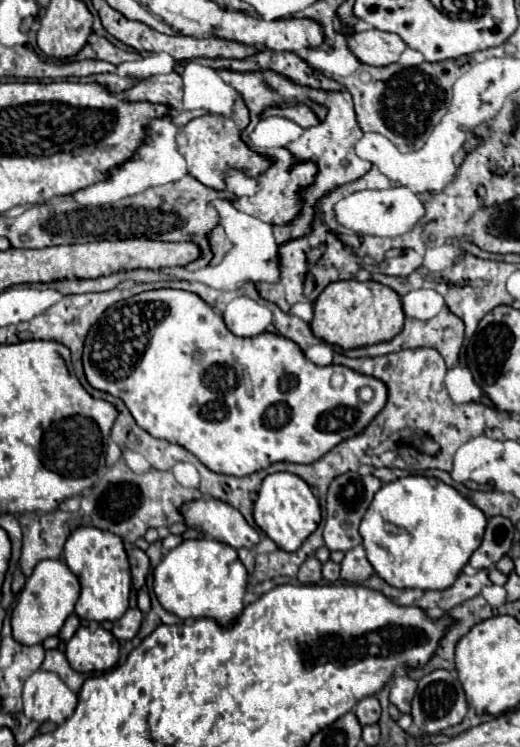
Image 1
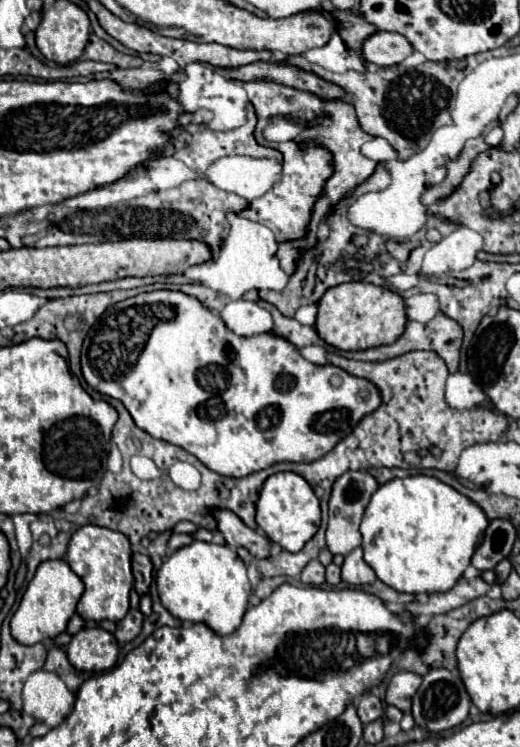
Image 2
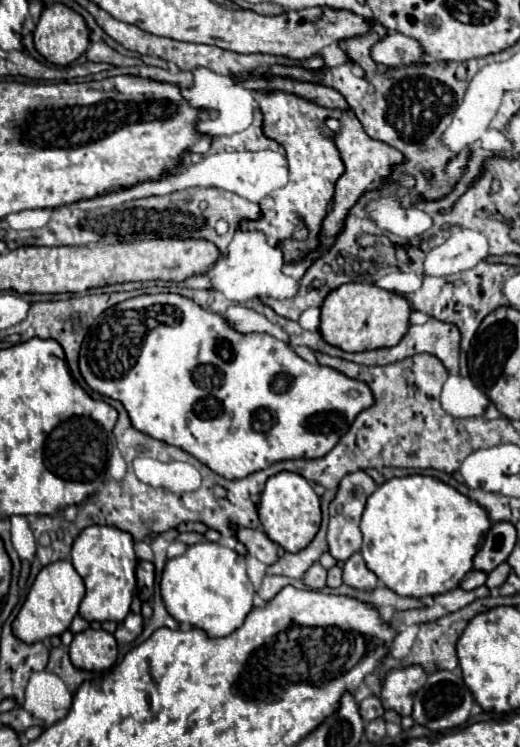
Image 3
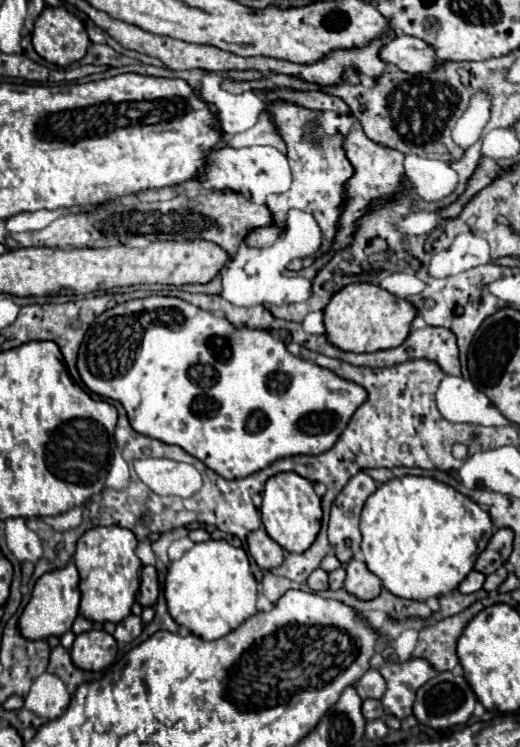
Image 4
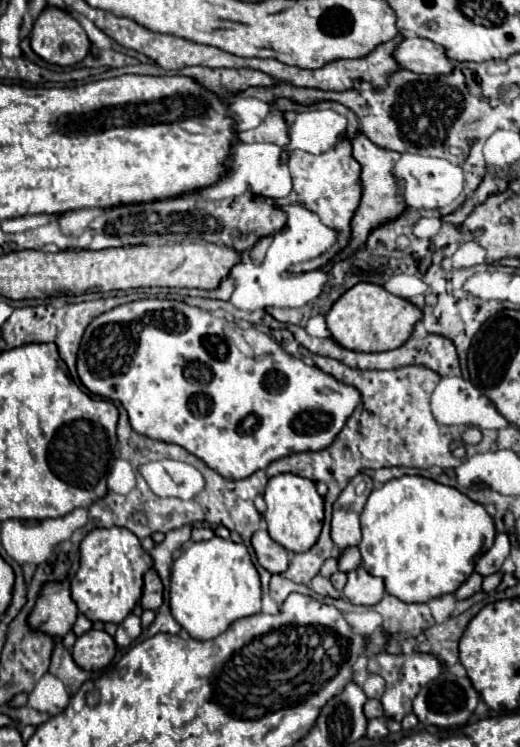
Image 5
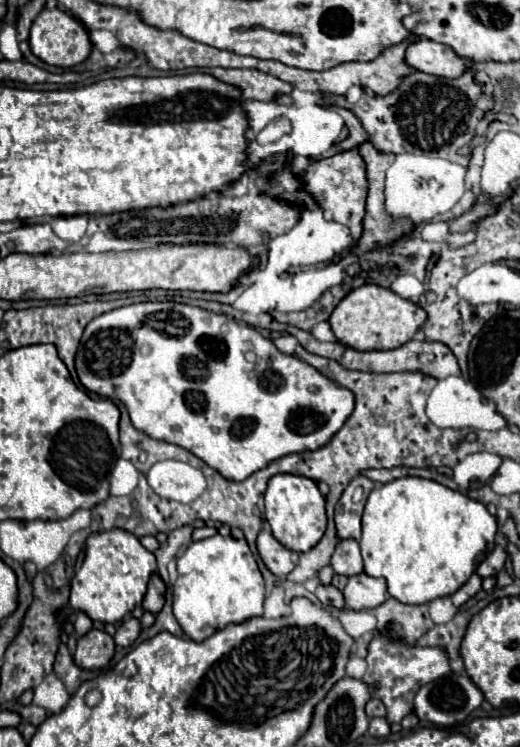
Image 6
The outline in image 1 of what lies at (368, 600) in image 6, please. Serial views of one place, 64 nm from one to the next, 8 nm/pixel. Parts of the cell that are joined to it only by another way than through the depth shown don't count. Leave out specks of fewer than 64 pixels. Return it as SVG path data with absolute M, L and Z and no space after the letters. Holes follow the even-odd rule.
M356 546L356 548L348 550L340 566L342 566L342 574L340 574L342 580L346 580L350 584L362 584L364 580L374 576L374 568L366 560L366 554L364 554L362 546Z

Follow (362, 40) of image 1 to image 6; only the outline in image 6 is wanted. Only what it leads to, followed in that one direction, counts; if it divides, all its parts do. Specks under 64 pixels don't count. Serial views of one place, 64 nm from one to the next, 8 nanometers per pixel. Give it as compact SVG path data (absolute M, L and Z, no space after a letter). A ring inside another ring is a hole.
M420 38L406 50L406 62L414 70L434 74L440 78L456 78L470 64L462 56L456 56L452 48L426 38Z

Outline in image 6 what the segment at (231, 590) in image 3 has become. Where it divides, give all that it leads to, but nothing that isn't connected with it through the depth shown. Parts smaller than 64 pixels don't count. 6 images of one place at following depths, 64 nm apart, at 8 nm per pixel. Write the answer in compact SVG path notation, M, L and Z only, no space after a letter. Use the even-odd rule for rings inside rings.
M214 534L210 538L190 542L186 552L178 558L178 580L172 590L172 608L178 624L182 626L184 634L194 640L202 642L208 636L212 636L216 630L228 626L228 624L242 624L250 618L264 616L264 578L258 568L258 562L244 538L236 540L232 536L220 536Z

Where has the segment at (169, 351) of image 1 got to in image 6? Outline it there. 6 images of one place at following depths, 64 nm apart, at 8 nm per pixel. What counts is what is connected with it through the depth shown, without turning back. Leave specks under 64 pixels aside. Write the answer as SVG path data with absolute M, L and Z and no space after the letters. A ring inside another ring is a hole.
M142 302L142 304L116 308L112 312L106 312L102 316L94 318L86 326L84 336L80 340L80 348L76 352L76 372L78 372L80 382L90 392L96 392L104 398L122 400L124 406L128 408L128 414L130 414L134 428L142 430L150 438L164 440L164 442L178 444L178 446L186 448L188 452L192 452L200 460L204 460L210 468L220 472L226 480L246 480L256 470L266 468L272 460L278 460L286 454L304 452L304 450L318 450L342 428L342 424L346 422L346 418L354 410L354 394L348 388L334 386L332 380L322 376L316 368L302 362L300 358L282 354L280 350L276 350L272 340L264 338L258 330L248 328L248 326L240 326L240 324L228 320L224 314L214 314L214 312L208 312L208 310L202 310L196 306L188 306L188 304L178 304L178 302Z

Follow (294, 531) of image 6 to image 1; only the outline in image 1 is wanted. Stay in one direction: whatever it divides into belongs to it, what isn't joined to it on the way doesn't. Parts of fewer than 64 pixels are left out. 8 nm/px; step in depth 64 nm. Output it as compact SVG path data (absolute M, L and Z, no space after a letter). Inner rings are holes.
M276 472L266 476L262 482L258 500L254 502L254 522L282 550L296 552L296 548L300 548L300 544L304 544L304 540L318 528L320 504L310 486L300 476L290 472Z

